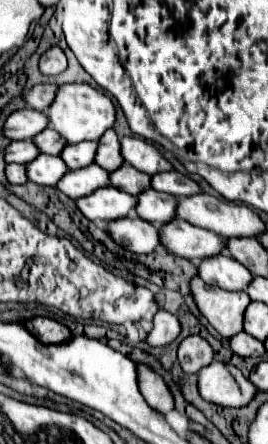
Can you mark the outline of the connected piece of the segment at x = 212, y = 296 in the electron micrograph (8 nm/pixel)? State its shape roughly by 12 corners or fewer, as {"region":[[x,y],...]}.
{"region":[[191,278],[199,312],[225,338],[243,330],[251,298]]}

